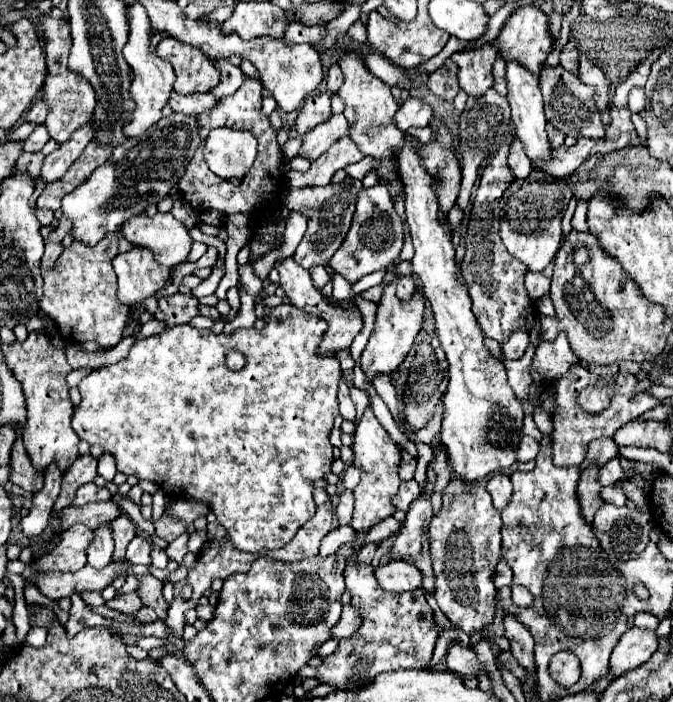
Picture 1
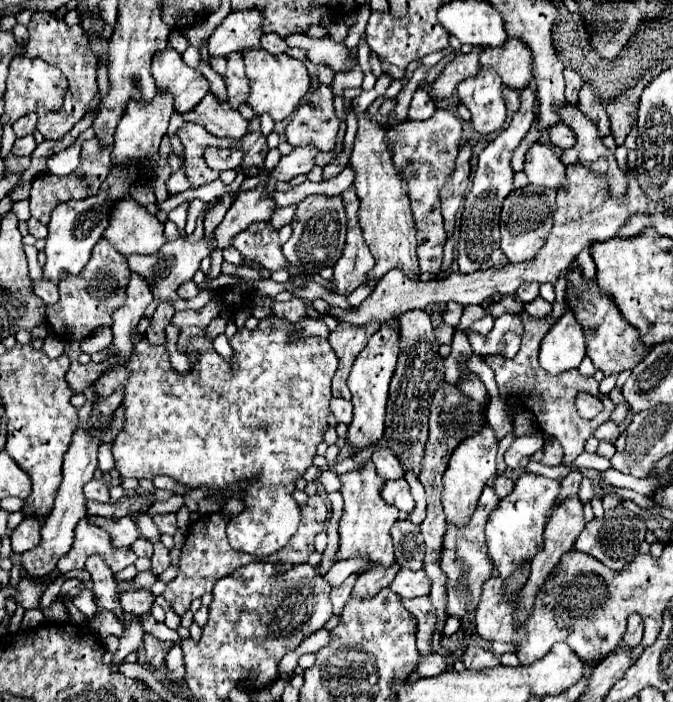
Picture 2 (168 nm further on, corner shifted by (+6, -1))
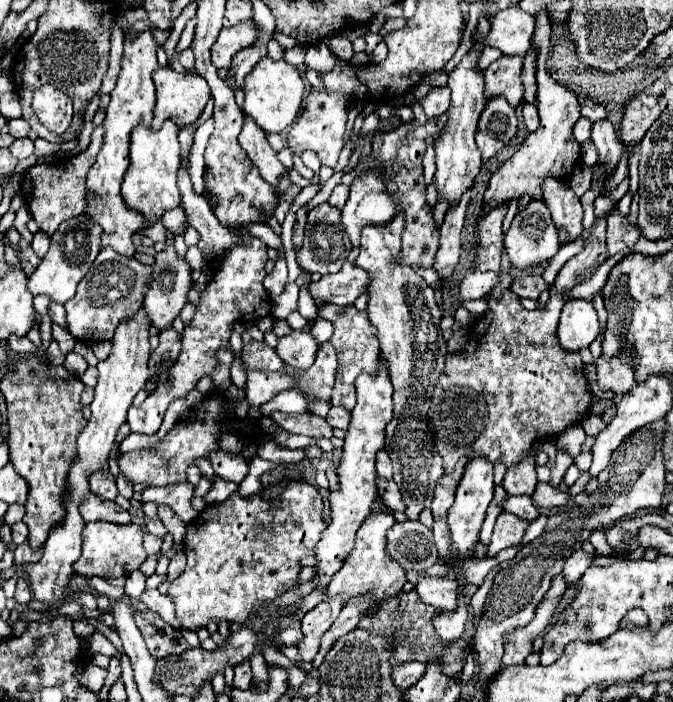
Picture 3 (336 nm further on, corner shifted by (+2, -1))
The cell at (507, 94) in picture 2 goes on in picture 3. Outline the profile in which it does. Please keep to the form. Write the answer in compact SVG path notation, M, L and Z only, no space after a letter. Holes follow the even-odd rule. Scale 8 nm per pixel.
M522 104L522 116L524 116L524 122L526 122L526 128L530 132L534 132L538 128L538 110L536 110L536 104Z

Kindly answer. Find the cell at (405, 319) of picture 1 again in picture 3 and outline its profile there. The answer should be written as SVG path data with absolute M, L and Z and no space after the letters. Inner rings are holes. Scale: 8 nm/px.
M380 356L376 374L362 372L356 378L356 394L358 402L352 410L352 420L346 430L344 438L344 454L338 468L340 478L340 492L330 492L330 508L332 508L332 520L328 528L324 530L324 536L314 548L314 556L318 558L318 588L324 588L334 572L340 570L340 564L344 562L344 556L352 550L352 540L356 536L356 530L364 522L364 516L372 510L372 502L376 500L376 452L384 448L384 428L392 420L392 384L388 376L388 362Z

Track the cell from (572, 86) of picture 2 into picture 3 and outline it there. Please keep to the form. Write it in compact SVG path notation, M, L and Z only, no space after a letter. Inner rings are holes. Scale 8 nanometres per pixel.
M578 96L578 102L580 102L580 108L582 108L582 116L588 118L590 122L596 122L596 120L606 118L606 110L602 106L598 106L596 102L592 102L590 98Z

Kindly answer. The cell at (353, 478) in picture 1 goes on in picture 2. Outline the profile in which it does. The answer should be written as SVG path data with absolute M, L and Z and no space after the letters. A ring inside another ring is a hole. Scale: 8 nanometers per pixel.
M322 470L318 482L320 482L320 486L324 488L326 494L340 490L340 478L338 478L334 472L330 472L330 470Z

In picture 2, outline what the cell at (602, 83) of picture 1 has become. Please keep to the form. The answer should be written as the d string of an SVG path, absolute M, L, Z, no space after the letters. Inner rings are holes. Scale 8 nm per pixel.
M584 84L582 90L580 90L580 110L596 124L596 128L600 132L600 138L610 134L610 122L608 122L606 108L602 106L600 98L592 92L592 88L588 84Z

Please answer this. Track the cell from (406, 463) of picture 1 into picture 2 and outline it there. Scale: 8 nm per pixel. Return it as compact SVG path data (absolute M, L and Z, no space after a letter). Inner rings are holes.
M376 448L372 454L372 462L384 480L394 480L404 474L400 460L388 448Z

